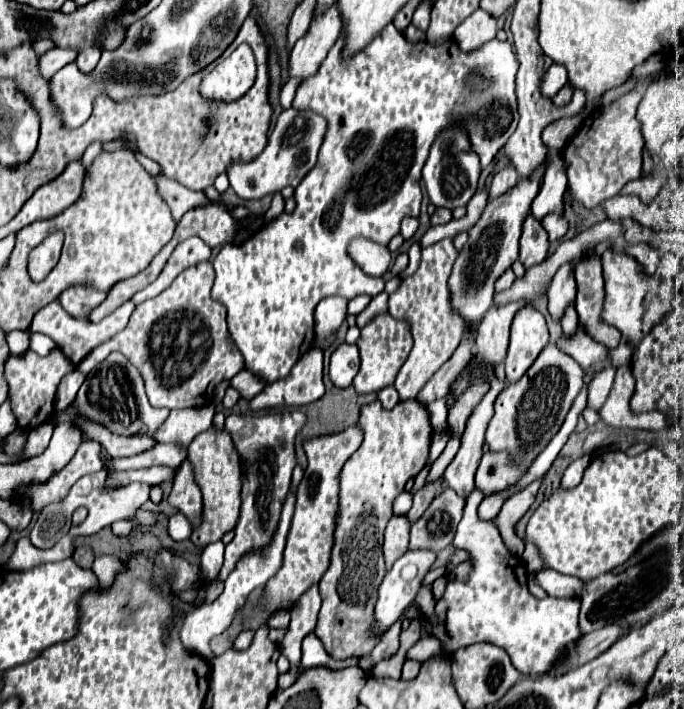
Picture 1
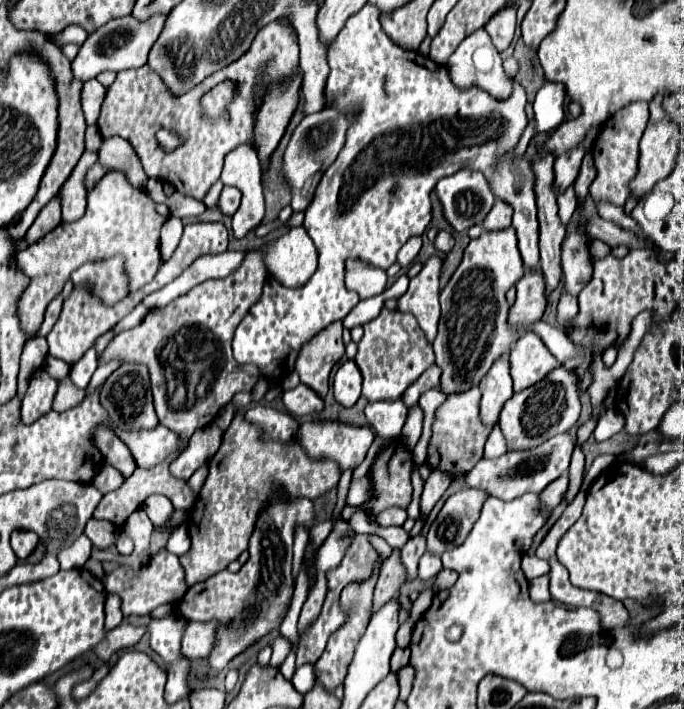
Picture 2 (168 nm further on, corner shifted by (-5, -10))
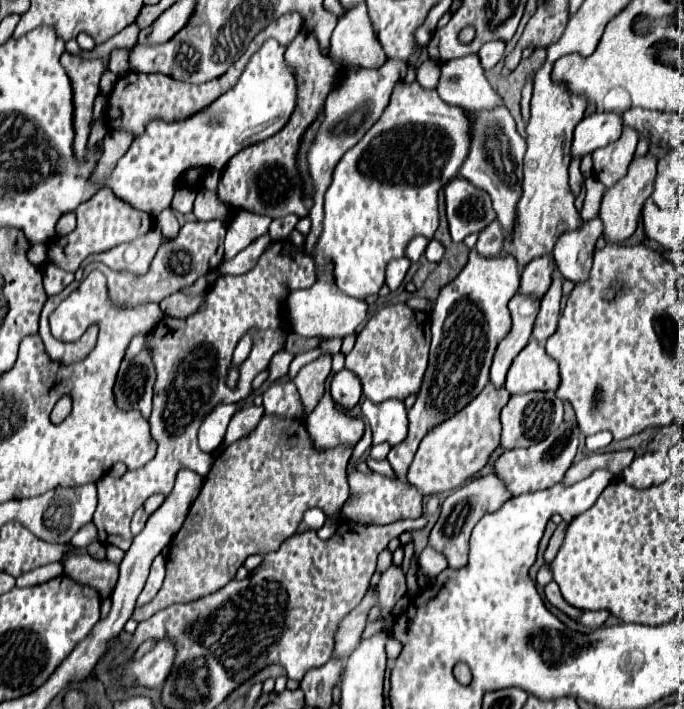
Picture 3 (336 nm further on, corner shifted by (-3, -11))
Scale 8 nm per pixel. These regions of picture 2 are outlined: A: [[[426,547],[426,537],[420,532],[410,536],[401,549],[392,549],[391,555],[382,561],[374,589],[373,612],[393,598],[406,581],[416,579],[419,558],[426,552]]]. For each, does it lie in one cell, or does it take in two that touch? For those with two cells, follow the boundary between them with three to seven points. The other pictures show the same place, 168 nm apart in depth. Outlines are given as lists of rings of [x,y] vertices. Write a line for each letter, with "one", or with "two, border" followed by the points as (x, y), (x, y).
A: two, border (401, 549), (400, 559), (406, 569), (407, 580)

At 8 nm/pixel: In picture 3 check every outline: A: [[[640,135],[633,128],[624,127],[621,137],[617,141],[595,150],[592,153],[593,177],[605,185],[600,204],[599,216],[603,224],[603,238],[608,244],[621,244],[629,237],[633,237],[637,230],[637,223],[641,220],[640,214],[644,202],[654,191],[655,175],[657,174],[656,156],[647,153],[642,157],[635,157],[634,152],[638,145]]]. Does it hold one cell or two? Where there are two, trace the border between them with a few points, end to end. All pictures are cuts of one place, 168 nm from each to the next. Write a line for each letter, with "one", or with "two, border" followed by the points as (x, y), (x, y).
A: two, border (634, 156), (627, 168), (626, 174), (606, 189)

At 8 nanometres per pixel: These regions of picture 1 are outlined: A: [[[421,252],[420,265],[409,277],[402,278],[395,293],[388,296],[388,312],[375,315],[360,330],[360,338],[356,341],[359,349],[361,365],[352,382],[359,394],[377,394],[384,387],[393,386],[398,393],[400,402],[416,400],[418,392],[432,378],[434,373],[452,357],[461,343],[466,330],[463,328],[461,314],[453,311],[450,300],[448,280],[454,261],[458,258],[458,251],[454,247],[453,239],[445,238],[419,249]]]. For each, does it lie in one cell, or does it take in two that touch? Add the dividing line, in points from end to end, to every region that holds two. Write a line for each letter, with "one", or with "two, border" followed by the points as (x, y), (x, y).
A: two, border (387, 313), (402, 318), (410, 326), (412, 337), (410, 352), (396, 374), (393, 385)

